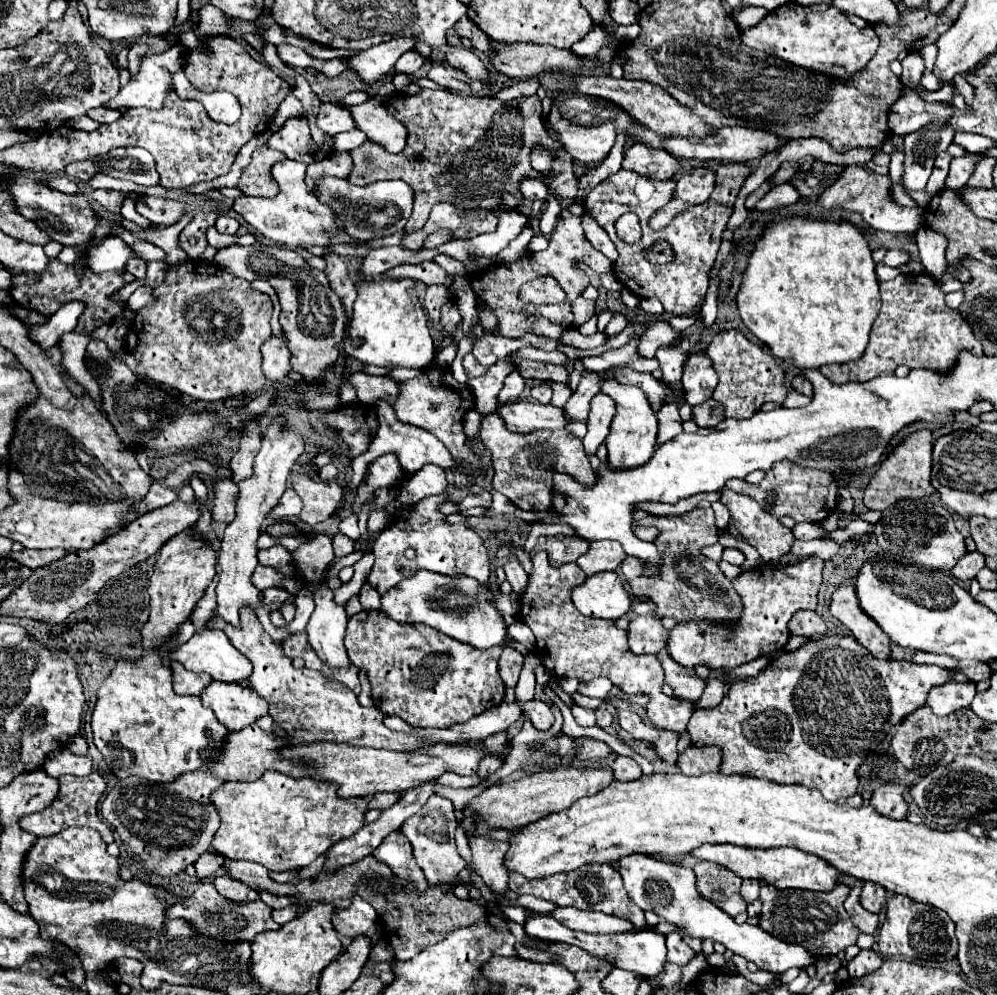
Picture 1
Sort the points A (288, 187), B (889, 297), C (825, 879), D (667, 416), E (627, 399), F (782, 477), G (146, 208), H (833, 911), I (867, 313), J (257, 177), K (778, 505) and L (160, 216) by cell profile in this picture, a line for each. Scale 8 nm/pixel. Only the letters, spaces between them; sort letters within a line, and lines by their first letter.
A
B
C
D
E
F K
G L
H
I
J

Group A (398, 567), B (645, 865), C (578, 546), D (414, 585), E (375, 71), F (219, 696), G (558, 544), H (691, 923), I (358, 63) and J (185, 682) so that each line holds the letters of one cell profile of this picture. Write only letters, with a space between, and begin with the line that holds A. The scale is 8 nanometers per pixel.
A
B H
C G
D
E I
F
J

